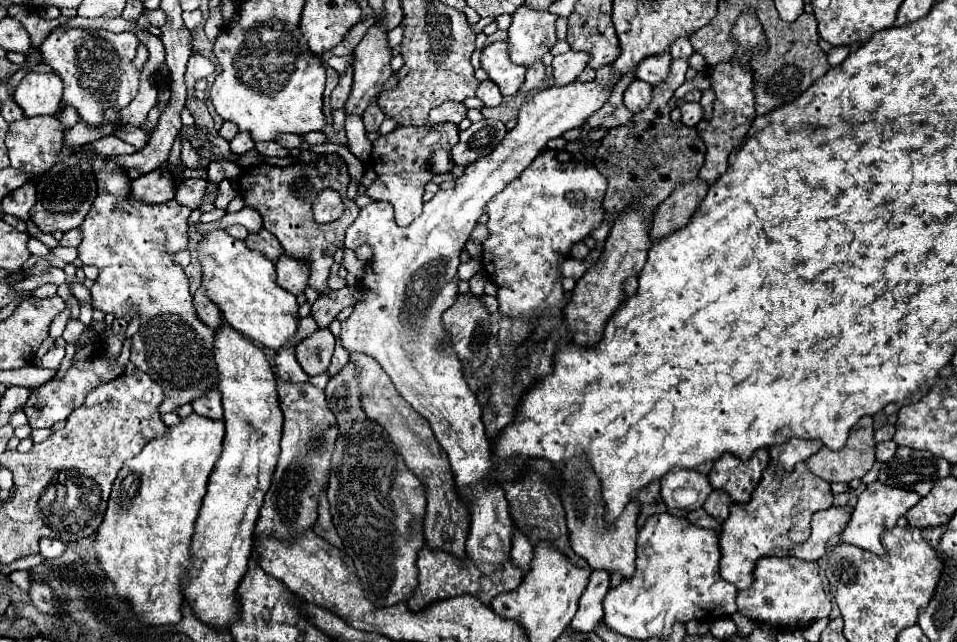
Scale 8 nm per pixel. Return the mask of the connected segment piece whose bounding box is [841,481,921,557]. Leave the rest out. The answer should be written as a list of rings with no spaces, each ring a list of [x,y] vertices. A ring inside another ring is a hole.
[[[879,481],[867,485],[867,489],[859,495],[859,501],[851,513],[851,521],[847,523],[845,531],[841,533],[841,543],[847,543],[847,545],[855,545],[859,549],[865,549],[865,551],[871,551],[875,555],[885,555],[885,547],[881,545],[881,535],[883,531],[887,529],[893,529],[897,519],[901,515],[905,515],[913,505],[917,505],[921,497],[915,493],[915,491],[909,491],[909,489],[899,489],[899,487],[889,487],[889,485],[883,485]]]

